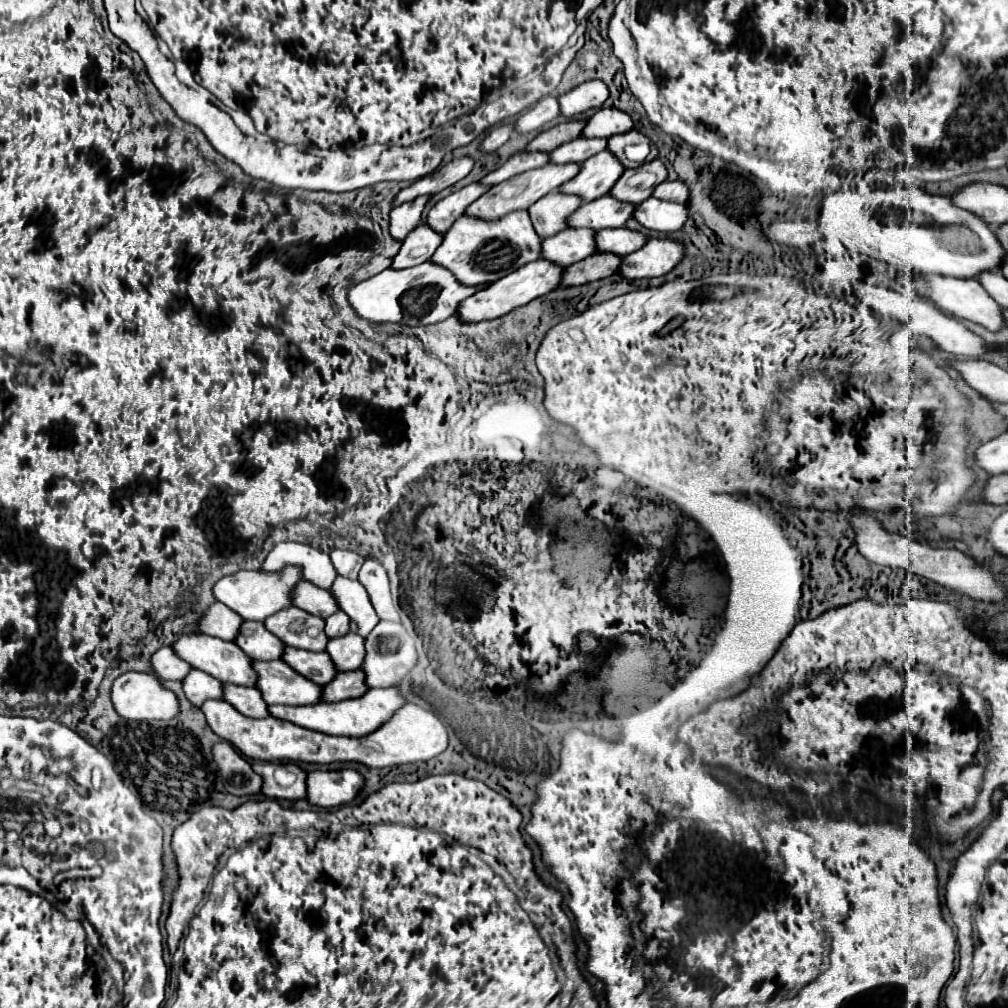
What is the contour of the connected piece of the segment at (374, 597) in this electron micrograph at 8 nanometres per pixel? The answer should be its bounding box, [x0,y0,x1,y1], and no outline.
[359,559,399,621]

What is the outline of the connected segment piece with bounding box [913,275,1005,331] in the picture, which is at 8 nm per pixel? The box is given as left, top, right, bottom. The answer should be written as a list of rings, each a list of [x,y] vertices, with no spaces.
[[[917,275],[913,281],[913,289],[921,297],[929,299],[941,311],[951,313],[961,319],[969,319],[973,323],[979,323],[987,327],[989,331],[999,331],[1005,325],[1001,317],[1001,307],[987,295],[987,291],[979,283],[975,283],[975,279],[955,279],[955,277],[945,277],[945,275],[933,275],[933,277]]]

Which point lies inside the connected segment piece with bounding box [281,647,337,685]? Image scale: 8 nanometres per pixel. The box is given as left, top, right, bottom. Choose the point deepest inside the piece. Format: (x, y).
(316, 666)

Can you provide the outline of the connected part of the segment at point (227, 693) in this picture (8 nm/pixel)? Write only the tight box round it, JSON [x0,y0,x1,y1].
[223,683,269,719]

